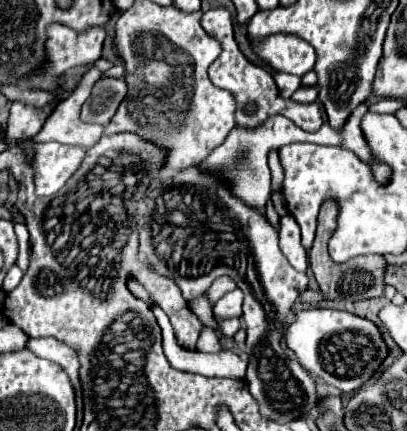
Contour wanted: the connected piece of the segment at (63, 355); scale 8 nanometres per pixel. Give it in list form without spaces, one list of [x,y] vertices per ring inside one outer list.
[[[30,337],[26,347],[34,355],[38,355],[38,357],[44,357],[48,361],[58,363],[66,371],[66,375],[70,377],[70,381],[74,383],[74,387],[76,387],[76,399],[78,401],[82,399],[80,381],[78,381],[78,357],[76,357],[74,349],[70,349],[66,343],[62,343],[62,341],[54,339],[54,337]]]

